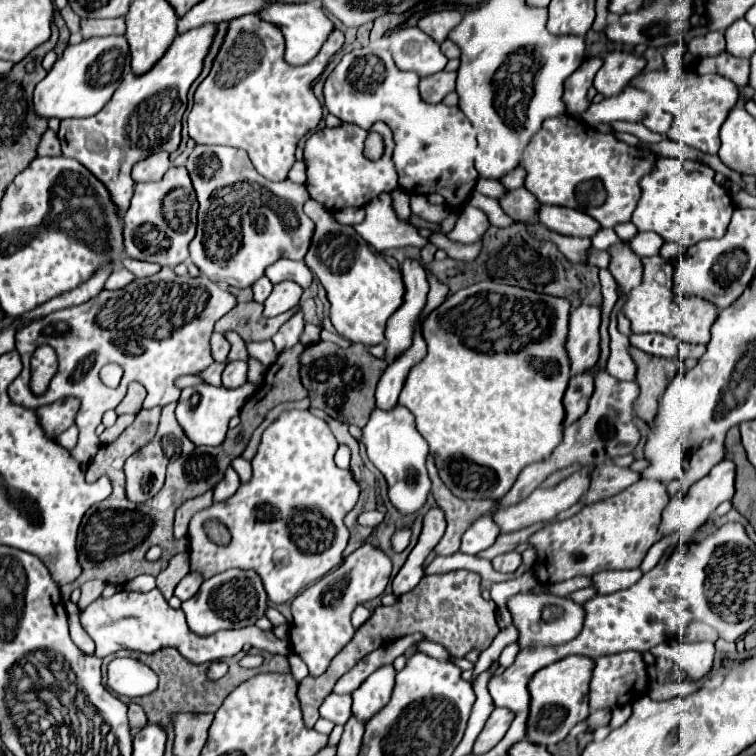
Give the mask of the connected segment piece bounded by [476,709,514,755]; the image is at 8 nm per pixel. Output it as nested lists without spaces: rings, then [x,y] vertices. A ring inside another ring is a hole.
[[[494,709],[494,713],[490,715],[486,727],[482,729],[482,735],[478,737],[476,743],[476,755],[490,751],[508,731],[508,725],[512,723],[512,713],[508,709]]]

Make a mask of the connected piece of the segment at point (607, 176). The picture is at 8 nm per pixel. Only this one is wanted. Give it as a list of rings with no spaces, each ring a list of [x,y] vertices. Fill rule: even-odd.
[[[564,115],[544,121],[524,151],[520,167],[526,171],[524,187],[534,193],[538,203],[578,209],[612,229],[630,221],[640,197],[638,181],[652,169],[652,159],[650,151],[630,147],[612,133],[600,133],[582,119]]]

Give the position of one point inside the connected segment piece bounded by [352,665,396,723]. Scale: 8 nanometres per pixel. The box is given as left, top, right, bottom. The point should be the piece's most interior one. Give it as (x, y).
(375, 692)

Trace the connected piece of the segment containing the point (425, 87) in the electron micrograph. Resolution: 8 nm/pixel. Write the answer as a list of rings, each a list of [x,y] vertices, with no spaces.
[[[448,71],[422,77],[420,79],[420,97],[426,103],[440,103],[444,99],[444,95],[454,91],[454,85],[456,85],[456,73],[448,73]]]

